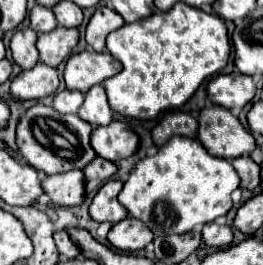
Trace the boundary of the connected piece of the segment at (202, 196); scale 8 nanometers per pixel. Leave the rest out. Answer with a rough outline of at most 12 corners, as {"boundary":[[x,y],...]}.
{"boundary":[[195,138],[135,164],[119,202],[155,236],[225,216],[239,174]]}

